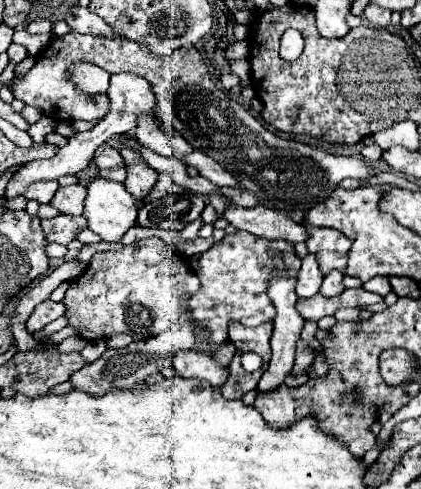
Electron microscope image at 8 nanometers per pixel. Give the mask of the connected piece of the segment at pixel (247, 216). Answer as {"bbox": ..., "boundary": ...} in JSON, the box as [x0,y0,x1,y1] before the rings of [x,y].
{"bbox":[223,205,309,245],"boundary":[[[229,205],[225,207],[223,219],[227,219],[229,225],[233,225],[235,229],[255,233],[257,237],[263,237],[263,239],[283,239],[293,245],[299,241],[305,241],[305,237],[309,235],[307,229],[301,227],[301,223],[293,223],[289,217],[277,211],[271,211],[263,205],[249,207],[249,209]]]}

